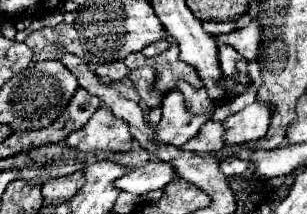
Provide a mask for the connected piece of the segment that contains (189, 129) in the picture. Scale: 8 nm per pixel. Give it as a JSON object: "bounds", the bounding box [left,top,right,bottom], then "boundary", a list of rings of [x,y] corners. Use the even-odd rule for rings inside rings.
{"bounds":[154,92,212,146],"boundary":[[[172,92],[172,96],[166,96],[162,102],[162,120],[154,128],[154,142],[182,146],[196,136],[200,126],[210,118],[212,116],[192,116],[184,106],[184,96]]]}

